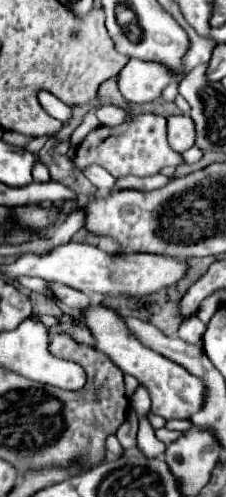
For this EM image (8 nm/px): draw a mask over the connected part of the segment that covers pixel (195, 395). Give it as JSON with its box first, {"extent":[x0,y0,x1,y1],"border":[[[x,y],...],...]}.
{"extent":[84,304,204,420],"border":[[[90,304],[84,310],[84,324],[92,330],[96,338],[96,348],[102,350],[124,374],[132,374],[140,384],[144,384],[150,390],[152,398],[152,412],[166,418],[166,420],[188,420],[192,414],[200,412],[200,406],[204,406],[204,380],[200,376],[192,376],[186,368],[180,368],[180,364],[170,362],[168,358],[156,354],[150,348],[144,348],[126,328],[124,320],[120,320],[114,310]]]}

